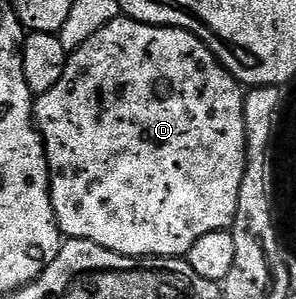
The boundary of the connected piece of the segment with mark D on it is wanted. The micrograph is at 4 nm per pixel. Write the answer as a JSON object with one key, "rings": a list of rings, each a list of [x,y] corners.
{"rings":[[[121,17],[98,29],[90,41],[69,54],[66,69],[62,77],[58,77],[58,85],[39,96],[34,103],[34,122],[40,136],[44,138],[44,152],[48,158],[48,187],[52,191],[52,208],[61,236],[94,241],[94,245],[102,245],[102,249],[110,249],[132,259],[174,259],[187,256],[194,241],[206,237],[206,233],[229,230],[238,209],[238,193],[242,189],[242,177],[246,173],[248,160],[245,94],[245,88],[217,61],[215,53],[197,35],[180,27],[154,27],[151,23]]]}

